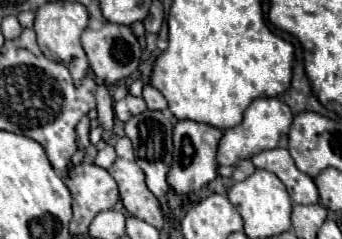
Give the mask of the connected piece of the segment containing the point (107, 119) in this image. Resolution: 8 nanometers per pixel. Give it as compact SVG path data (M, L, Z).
M99 84L99 88L97 88L97 112L99 112L99 124L105 130L113 130L113 116L115 116L113 98L105 84Z

